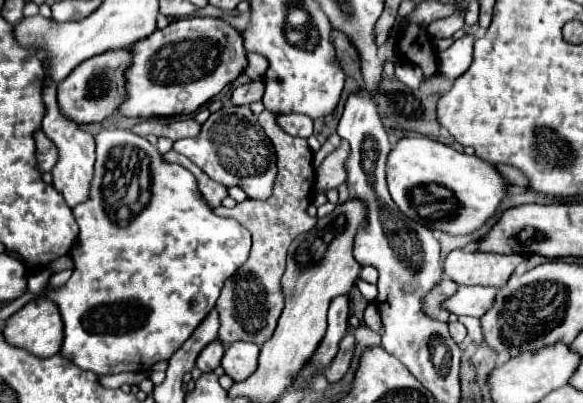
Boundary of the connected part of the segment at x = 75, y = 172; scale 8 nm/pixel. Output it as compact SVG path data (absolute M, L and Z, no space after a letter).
M50 80L46 82L44 90L42 90L42 98L44 98L44 104L46 104L46 116L44 116L44 122L42 122L42 130L44 134L54 140L54 144L58 146L60 150L60 158L52 170L52 176L54 176L54 188L60 190L60 194L64 196L66 204L70 208L74 208L76 204L84 202L84 198L88 196L88 186L90 186L90 180L92 180L92 170L94 170L94 136L88 134L80 124L68 120L60 108L58 108L58 102L56 102L56 88L58 88L58 82Z

